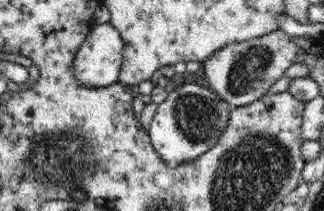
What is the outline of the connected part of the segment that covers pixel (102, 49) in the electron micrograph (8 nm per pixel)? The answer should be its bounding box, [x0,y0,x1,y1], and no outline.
[75,22,124,87]

